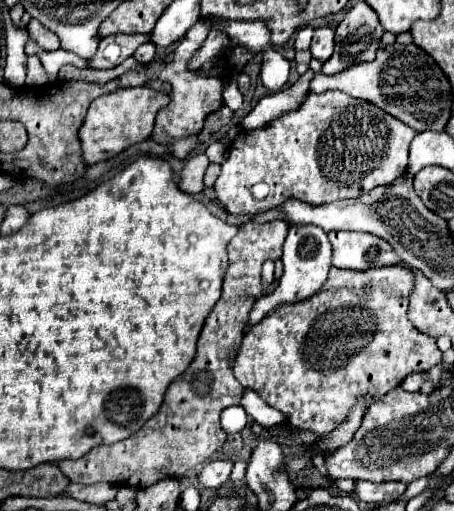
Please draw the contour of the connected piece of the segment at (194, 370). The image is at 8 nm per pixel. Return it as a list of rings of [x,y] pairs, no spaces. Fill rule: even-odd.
[[[282,219],[240,225],[238,235],[228,245],[230,263],[224,275],[222,295],[206,317],[194,361],[168,385],[158,413],[134,435],[114,445],[98,445],[78,461],[58,461],[58,467],[72,483],[94,485],[104,481],[118,487],[146,489],[164,477],[184,477],[226,443],[228,435],[220,427],[220,413],[230,405],[240,405],[244,393],[230,367],[230,353],[238,353],[244,331],[250,327],[250,313],[256,301],[268,293],[268,287],[262,283],[262,263],[266,259],[280,259],[286,235],[288,225]]]

